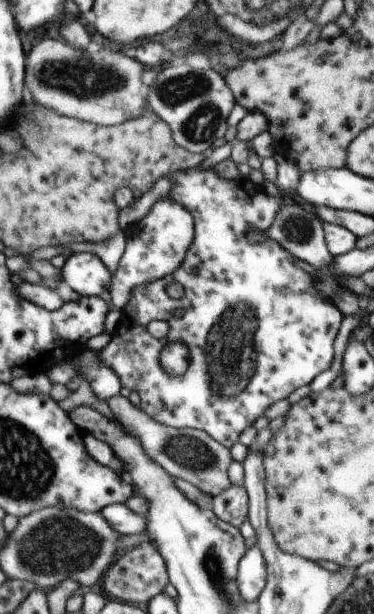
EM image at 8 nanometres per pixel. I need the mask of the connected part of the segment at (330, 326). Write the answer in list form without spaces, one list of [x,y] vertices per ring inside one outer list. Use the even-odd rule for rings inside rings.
[[[197,166],[193,169],[174,171],[169,177],[174,183],[170,191],[163,197],[174,199],[176,203],[186,207],[193,215],[193,219],[196,221],[196,237],[193,238],[193,245],[189,247],[184,261],[182,261],[181,266],[173,274],[134,287],[128,303],[120,310],[122,315],[120,327],[114,333],[113,344],[104,347],[99,353],[102,355],[102,363],[106,363],[106,367],[110,367],[112,371],[116,371],[118,376],[121,377],[122,386],[138,393],[141,399],[140,408],[152,417],[154,421],[178,429],[186,428],[187,430],[197,429],[198,431],[205,431],[208,435],[212,436],[212,439],[221,444],[222,447],[230,449],[232,445],[239,441],[240,433],[246,427],[252,425],[258,417],[264,416],[268,407],[273,406],[277,401],[287,399],[298,387],[312,383],[314,378],[317,378],[322,371],[326,371],[332,365],[332,355],[334,355],[332,345],[336,345],[334,339],[337,339],[336,335],[339,334],[338,329],[341,329],[340,321],[344,320],[342,315],[340,315],[340,310],[322,295],[322,291],[318,291],[317,281],[314,280],[314,276],[296,266],[294,255],[288,253],[284,247],[270,237],[264,239],[264,241],[258,241],[258,243],[248,239],[248,229],[250,227],[254,227],[258,231],[270,229],[270,225],[274,223],[274,219],[276,219],[276,215],[280,211],[280,199],[278,197],[266,195],[258,185],[254,185],[254,181],[250,181],[248,177],[242,177],[242,174],[235,179],[224,179],[217,174],[214,167],[203,169]],[[174,281],[180,283],[184,288],[184,296],[179,300],[173,300],[166,293],[166,286]],[[176,309],[180,311],[178,316],[174,313]],[[154,319],[168,322],[170,331],[168,331],[166,339],[156,339],[156,337],[152,337],[148,332],[146,326]],[[176,341],[184,343],[188,347],[190,363],[188,363],[188,369],[182,375],[168,375],[160,367],[160,351],[168,343],[176,343]]]

